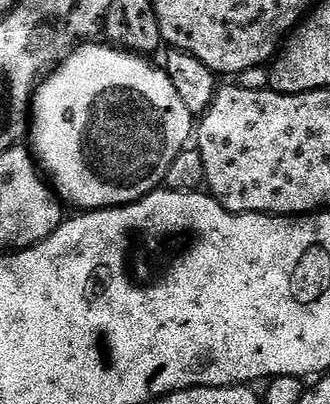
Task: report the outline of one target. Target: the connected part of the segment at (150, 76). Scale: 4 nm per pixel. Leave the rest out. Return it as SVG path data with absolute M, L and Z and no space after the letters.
M96 42L77 46L41 82L32 96L30 112L30 150L37 164L50 176L57 196L69 208L81 212L124 207L157 190L194 135L194 116L178 97L174 81L163 66L155 67L152 61L131 51Z

